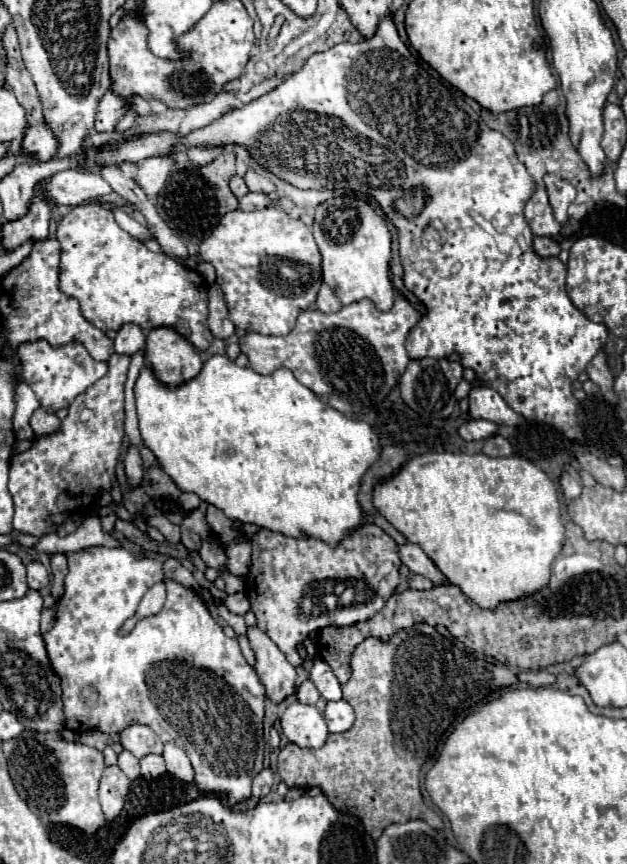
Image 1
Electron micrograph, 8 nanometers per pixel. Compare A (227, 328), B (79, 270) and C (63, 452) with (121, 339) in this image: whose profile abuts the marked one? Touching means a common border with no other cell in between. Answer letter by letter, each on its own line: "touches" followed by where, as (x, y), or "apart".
A: apart
B: touches (133, 324)
C: touches (122, 354)

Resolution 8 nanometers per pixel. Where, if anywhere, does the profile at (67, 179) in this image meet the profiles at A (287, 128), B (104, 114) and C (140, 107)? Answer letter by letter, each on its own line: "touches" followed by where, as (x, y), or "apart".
A: touches (85, 168)
B: apart
C: apart

